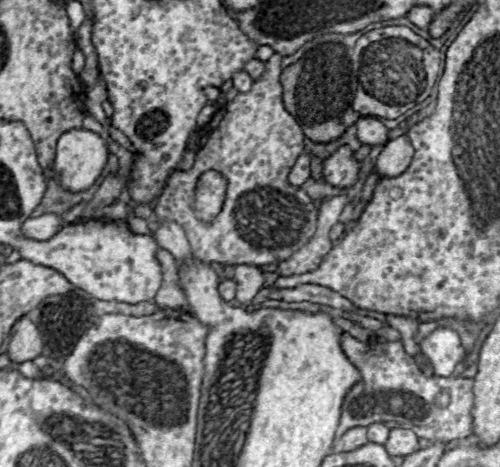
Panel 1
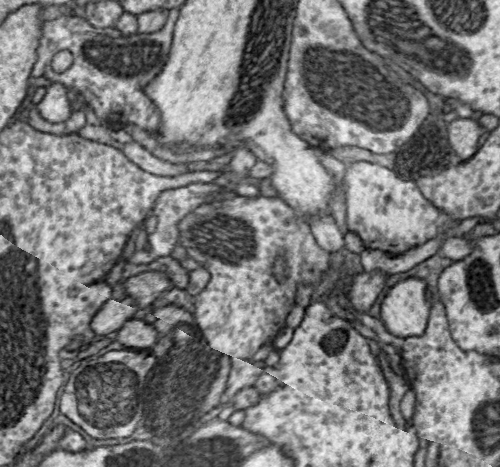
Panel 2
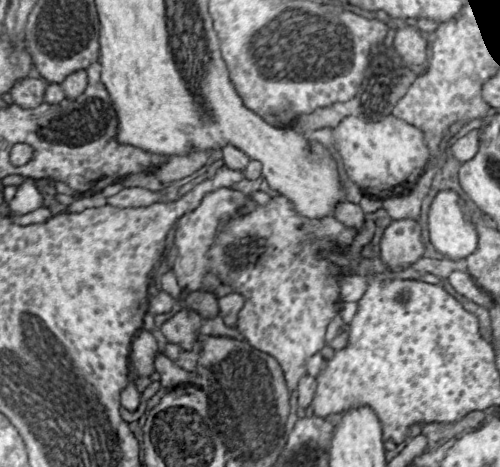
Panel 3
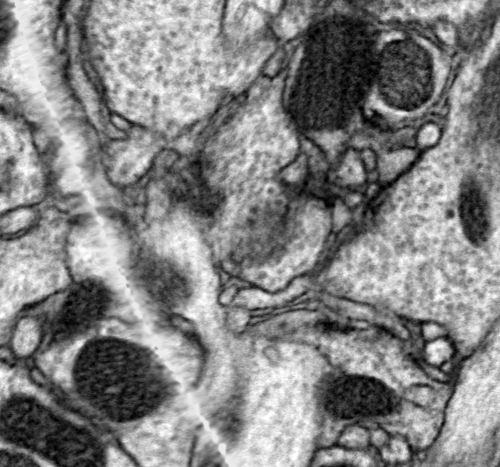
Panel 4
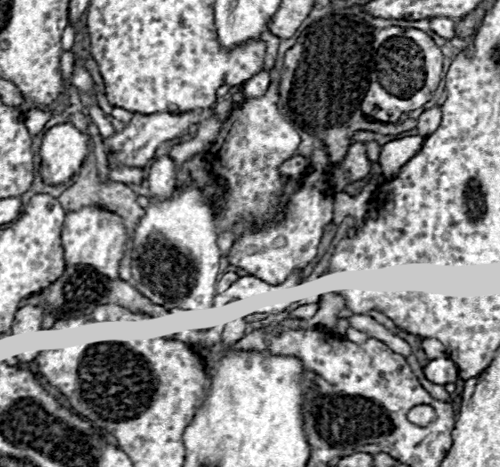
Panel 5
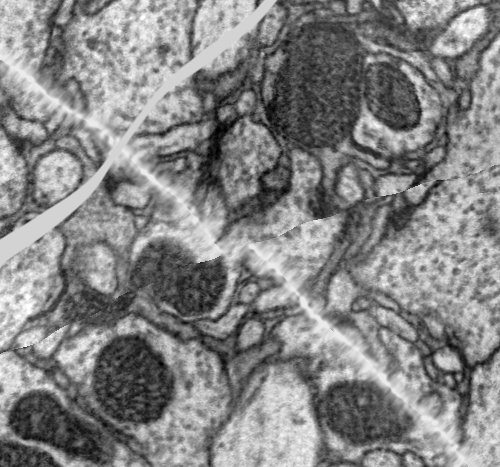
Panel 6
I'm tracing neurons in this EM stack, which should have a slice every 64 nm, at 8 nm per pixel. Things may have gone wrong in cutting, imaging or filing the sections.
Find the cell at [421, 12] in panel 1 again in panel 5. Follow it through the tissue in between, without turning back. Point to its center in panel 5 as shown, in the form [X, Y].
[444, 27]

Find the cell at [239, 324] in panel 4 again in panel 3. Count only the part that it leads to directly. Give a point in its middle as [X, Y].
[234, 158]

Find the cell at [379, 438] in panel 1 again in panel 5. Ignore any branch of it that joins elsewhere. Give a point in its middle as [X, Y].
[384, 462]

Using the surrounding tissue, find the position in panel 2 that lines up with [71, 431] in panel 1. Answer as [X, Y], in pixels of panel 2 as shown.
[422, 47]

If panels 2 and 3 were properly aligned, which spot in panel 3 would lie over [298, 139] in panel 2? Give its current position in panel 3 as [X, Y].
[271, 130]

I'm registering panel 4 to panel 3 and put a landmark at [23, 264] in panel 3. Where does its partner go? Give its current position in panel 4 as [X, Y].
[461, 287]

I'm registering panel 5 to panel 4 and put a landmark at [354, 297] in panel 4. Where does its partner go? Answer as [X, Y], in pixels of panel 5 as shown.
[353, 306]

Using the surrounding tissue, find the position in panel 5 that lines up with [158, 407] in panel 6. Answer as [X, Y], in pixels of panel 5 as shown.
[139, 406]

